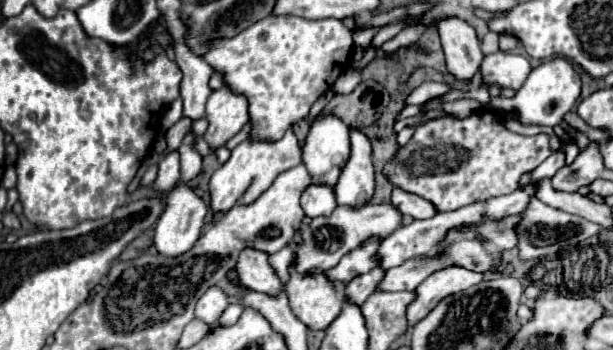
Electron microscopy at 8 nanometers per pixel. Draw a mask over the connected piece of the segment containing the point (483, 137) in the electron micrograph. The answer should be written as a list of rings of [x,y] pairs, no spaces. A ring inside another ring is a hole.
[[[474,112],[466,120],[454,120],[454,118],[440,118],[432,120],[428,124],[422,124],[416,128],[414,136],[406,146],[402,146],[396,156],[384,166],[382,174],[400,190],[416,194],[428,202],[434,204],[436,212],[450,212],[462,206],[468,206],[472,202],[480,202],[494,196],[510,194],[518,188],[518,178],[534,170],[538,164],[542,164],[552,154],[548,146],[548,136],[520,136],[504,128],[500,116],[496,112]]]

